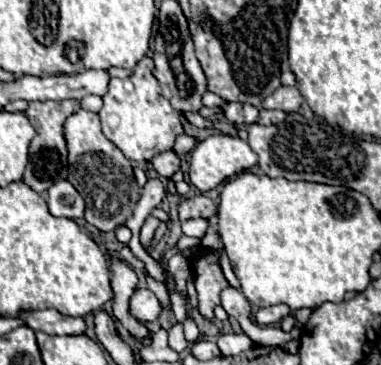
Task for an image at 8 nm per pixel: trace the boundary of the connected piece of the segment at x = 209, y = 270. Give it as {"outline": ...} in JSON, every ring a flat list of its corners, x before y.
{"outline":[[204,250,202,254,198,254,194,258,192,268,194,268,194,274,196,274,194,282,196,282,196,290,198,290,198,306,200,306,200,312,202,312,204,318,214,320,214,312,212,310,214,310,216,304,220,304,220,290,228,286,228,280,224,278,222,268,220,268,220,256,218,256,218,252]]}

